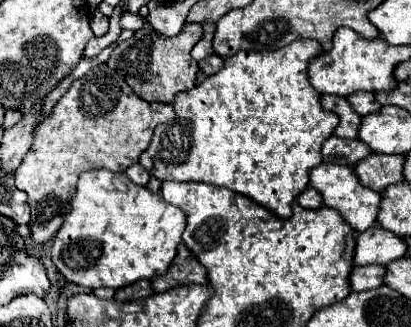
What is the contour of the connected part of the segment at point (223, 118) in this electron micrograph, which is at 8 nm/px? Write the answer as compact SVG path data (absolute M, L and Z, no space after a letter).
M300 39L300 41L294 41L282 49L276 49L276 51L238 51L236 55L228 57L224 61L224 67L206 77L202 83L198 83L194 89L186 91L186 93L180 93L176 95L174 99L174 119L156 127L154 131L154 137L152 137L152 143L148 147L148 153L154 161L154 177L158 177L160 181L166 181L166 179L172 179L172 181L198 181L198 183L210 183L210 185L216 185L216 187L228 187L236 193L242 193L246 197L250 197L252 201L264 205L266 209L272 209L272 213L276 213L278 217L282 219L288 219L288 215L292 215L292 203L298 199L298 195L308 187L310 179L308 179L308 169L316 167L322 163L322 143L332 135L332 131L336 129L336 115L324 111L324 107L320 107L320 93L312 87L310 79L308 79L308 65L312 59L320 57L324 53L324 49L320 47L320 43L316 43L314 39Z

